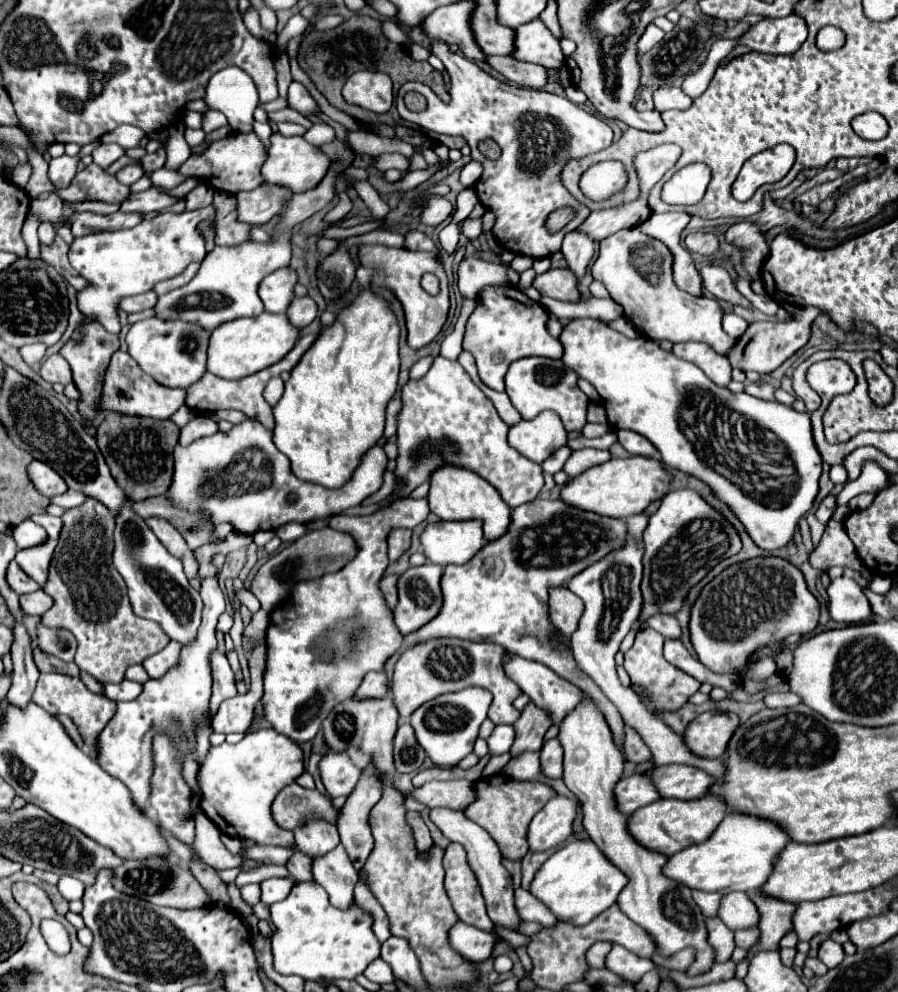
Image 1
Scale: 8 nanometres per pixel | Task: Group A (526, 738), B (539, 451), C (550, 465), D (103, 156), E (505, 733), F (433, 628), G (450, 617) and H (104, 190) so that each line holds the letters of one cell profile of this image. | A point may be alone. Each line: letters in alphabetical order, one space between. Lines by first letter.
A
B
C
D
E
F G
H

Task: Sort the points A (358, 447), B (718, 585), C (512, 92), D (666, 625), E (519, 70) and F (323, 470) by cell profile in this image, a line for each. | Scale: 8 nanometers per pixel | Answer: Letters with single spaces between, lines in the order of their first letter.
A F
B
C
D
E

